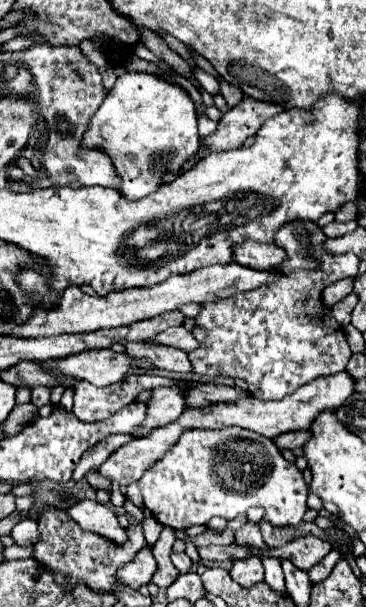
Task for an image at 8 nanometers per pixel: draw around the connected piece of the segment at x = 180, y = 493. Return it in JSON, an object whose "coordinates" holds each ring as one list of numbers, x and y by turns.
{"coordinates":[[243,428,223,430,185,430,179,442,139,480,139,488,145,498,145,506,153,512,155,520,173,530,185,530,195,524,207,524,213,516,233,520,237,514,245,514,247,508,263,508,265,520,273,526,295,526,303,520,307,510,307,484,295,464,287,462,273,440,259,436]]}

